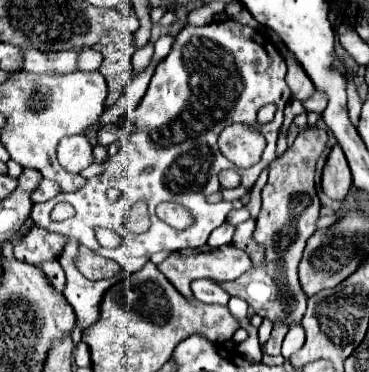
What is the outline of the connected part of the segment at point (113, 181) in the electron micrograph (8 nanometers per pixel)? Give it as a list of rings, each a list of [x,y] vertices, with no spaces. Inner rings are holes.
[[[234,19],[214,21],[204,27],[184,27],[176,35],[170,55],[156,67],[146,95],[134,109],[134,141],[126,143],[114,157],[110,157],[104,165],[104,173],[88,179],[82,189],[74,193],[60,193],[50,201],[36,203],[32,207],[34,225],[70,237],[70,243],[64,247],[64,253],[58,259],[66,273],[62,295],[72,305],[82,333],[86,333],[86,329],[100,317],[100,303],[108,287],[136,273],[156,251],[180,251],[206,245],[210,233],[226,221],[228,213],[232,211],[232,203],[254,187],[260,171],[276,157],[278,129],[284,121],[284,107],[290,101],[290,89],[284,77],[286,63],[276,45],[264,33]],[[268,103],[276,105],[276,115],[270,123],[258,125],[266,139],[262,159],[248,169],[240,169],[220,153],[218,135],[232,123],[256,127],[256,113]],[[224,169],[238,171],[238,187],[226,189],[220,185],[218,173]],[[212,193],[222,193],[222,201],[212,205],[206,203],[206,197]],[[60,201],[70,203],[76,213],[70,219],[52,221],[50,213]],[[136,201],[148,201],[152,219],[148,239],[140,239],[138,235],[128,233],[124,227],[124,219]],[[162,201],[172,201],[186,207],[194,219],[192,225],[184,231],[178,231],[160,221],[154,209]],[[100,227],[120,235],[120,245],[116,249],[108,249],[98,243],[96,229]],[[80,245],[92,249],[96,255],[116,261],[122,267],[122,273],[112,279],[88,281],[76,269]]]

